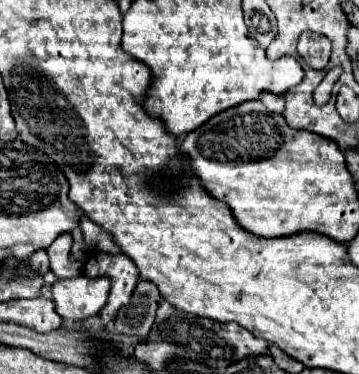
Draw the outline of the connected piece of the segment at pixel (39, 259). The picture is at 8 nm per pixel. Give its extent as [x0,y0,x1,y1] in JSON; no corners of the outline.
[31,250,49,274]

